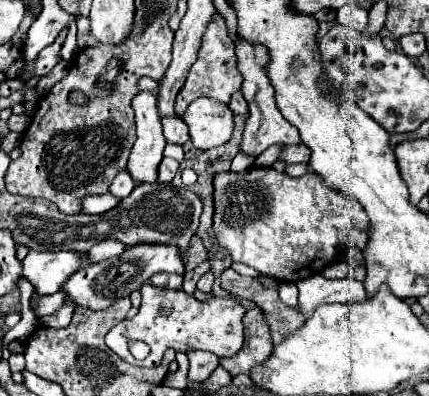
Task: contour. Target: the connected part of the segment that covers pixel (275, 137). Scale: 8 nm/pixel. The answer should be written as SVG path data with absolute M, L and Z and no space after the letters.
M240 41L236 45L236 57L238 57L238 69L244 75L244 83L242 83L242 95L248 101L250 107L250 117L246 121L246 129L242 133L242 141L240 141L240 153L244 155L252 155L258 157L262 151L266 151L270 145L274 143L284 143L284 145L298 145L300 137L296 127L292 127L276 109L274 103L274 89L270 85L270 79L266 77L266 63L268 63L268 51L264 47L256 47L252 43Z

